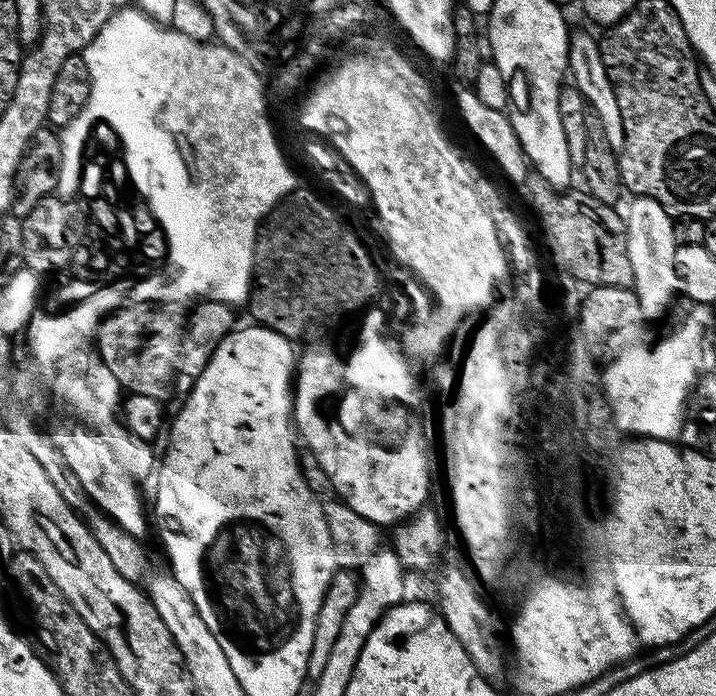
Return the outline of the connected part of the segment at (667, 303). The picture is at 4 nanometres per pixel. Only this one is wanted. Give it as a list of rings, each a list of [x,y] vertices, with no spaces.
[[[637,196],[633,197],[630,202],[628,216],[626,212],[624,221],[627,234],[627,257],[630,258],[632,270],[632,289],[639,300],[645,321],[652,322],[652,320],[660,319],[669,310],[674,300],[674,294],[677,295],[680,289],[680,279],[678,279],[676,268],[673,266],[678,237],[674,232],[673,217],[656,199],[649,196]]]

